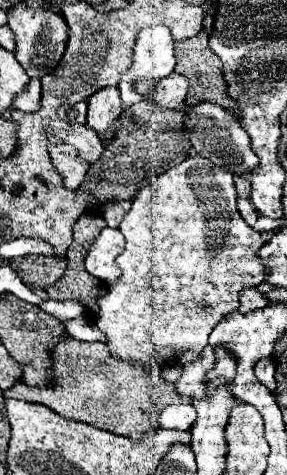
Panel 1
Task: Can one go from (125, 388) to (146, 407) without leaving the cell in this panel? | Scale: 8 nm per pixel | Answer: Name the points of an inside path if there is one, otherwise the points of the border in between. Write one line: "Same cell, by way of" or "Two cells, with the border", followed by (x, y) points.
Same cell, by way of (136, 397)

